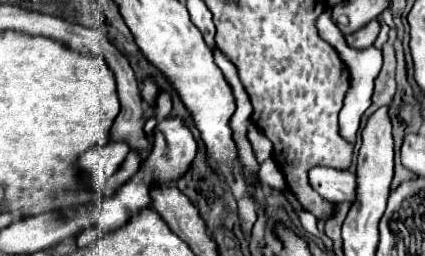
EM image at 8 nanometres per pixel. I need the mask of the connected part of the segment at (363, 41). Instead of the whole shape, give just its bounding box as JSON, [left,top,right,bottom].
[347,19,381,49]

